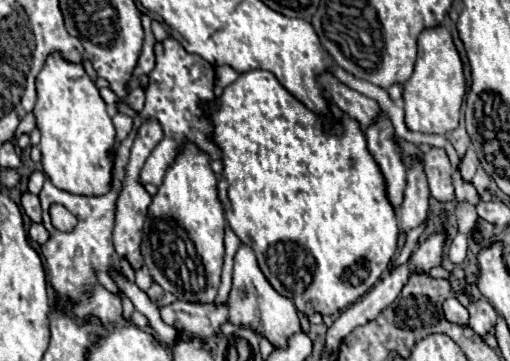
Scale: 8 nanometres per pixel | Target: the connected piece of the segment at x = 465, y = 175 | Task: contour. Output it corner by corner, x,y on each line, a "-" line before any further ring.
470,148
470,150
466,152
466,156
464,156
464,160
462,160
462,166
460,166
462,180
464,180
464,182
472,182
472,176
476,174
478,166
480,166
480,162
478,162
478,158
476,158
474,150

